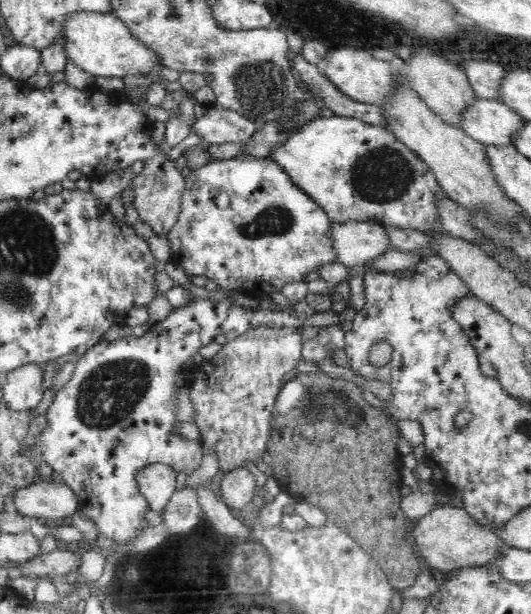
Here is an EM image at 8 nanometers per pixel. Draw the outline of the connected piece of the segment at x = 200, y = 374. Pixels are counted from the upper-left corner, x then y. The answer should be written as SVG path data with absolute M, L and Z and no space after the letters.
M258 327L237 336L222 346L212 358L204 358L186 374L186 387L190 394L195 416L188 421L196 425L199 431L200 449L212 451L218 462L219 469L224 473L244 468L250 462L262 464L267 452L267 442L272 436L271 421L276 398L282 389L282 378L286 372L294 370L302 359L304 338L296 331L296 327Z

